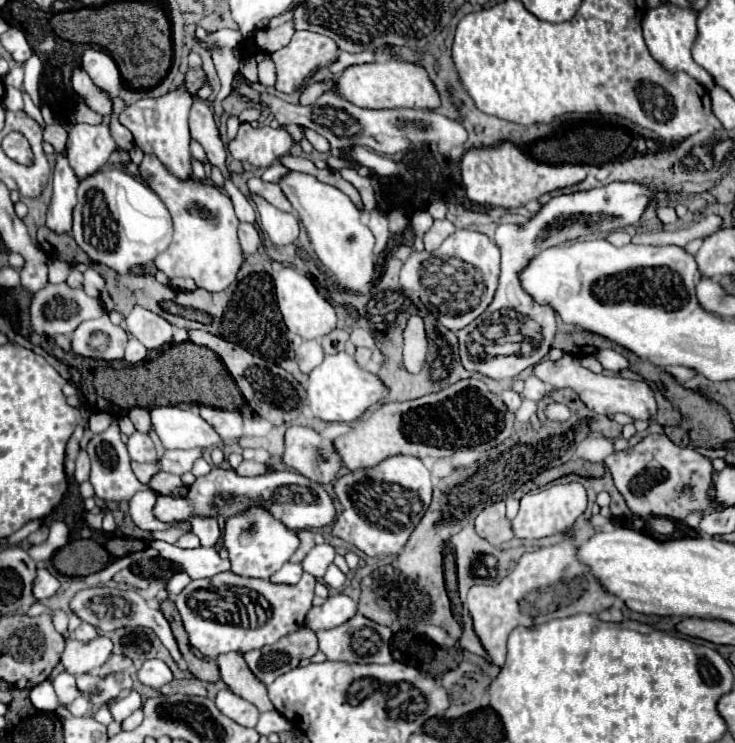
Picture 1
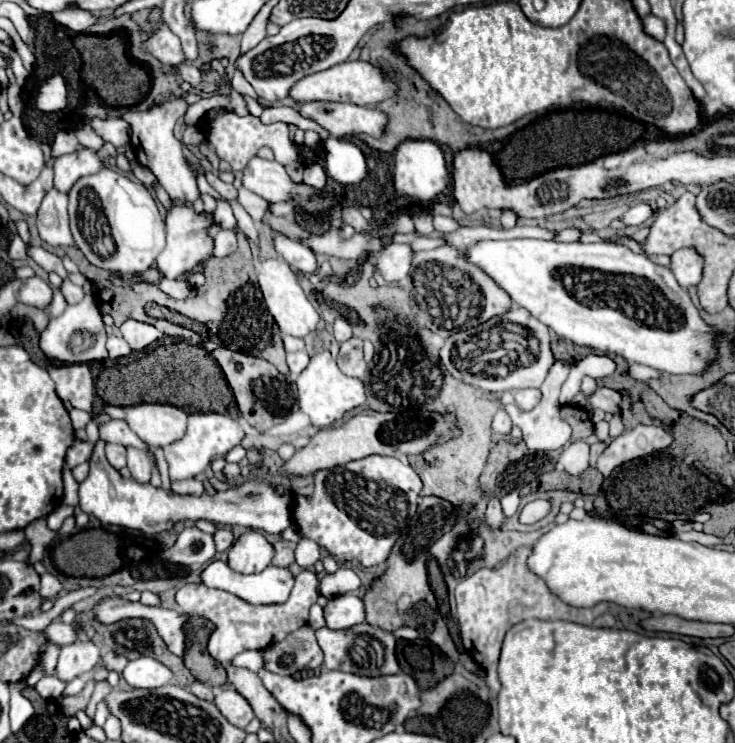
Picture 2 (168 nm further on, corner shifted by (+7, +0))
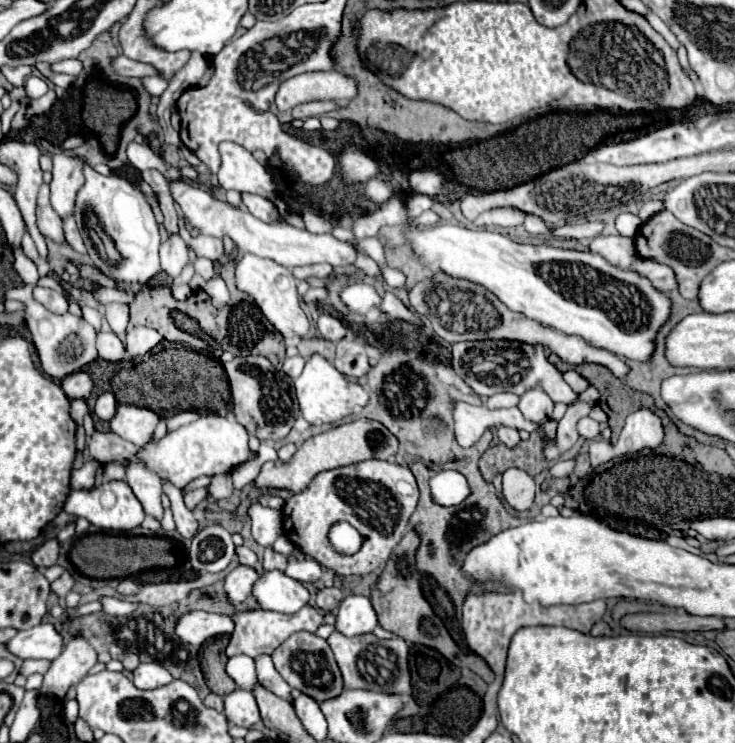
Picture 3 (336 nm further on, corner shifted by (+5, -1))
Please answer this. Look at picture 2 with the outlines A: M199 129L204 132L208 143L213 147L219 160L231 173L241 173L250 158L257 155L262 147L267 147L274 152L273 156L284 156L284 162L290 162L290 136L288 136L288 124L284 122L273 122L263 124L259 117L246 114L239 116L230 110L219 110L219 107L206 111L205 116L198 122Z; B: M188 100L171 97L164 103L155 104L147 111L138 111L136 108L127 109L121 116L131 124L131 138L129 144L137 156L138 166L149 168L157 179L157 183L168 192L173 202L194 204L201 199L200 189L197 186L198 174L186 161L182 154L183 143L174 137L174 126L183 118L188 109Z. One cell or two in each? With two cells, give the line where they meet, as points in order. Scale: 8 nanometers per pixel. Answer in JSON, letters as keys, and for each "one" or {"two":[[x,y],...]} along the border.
{"A":"one","B":"one"}

